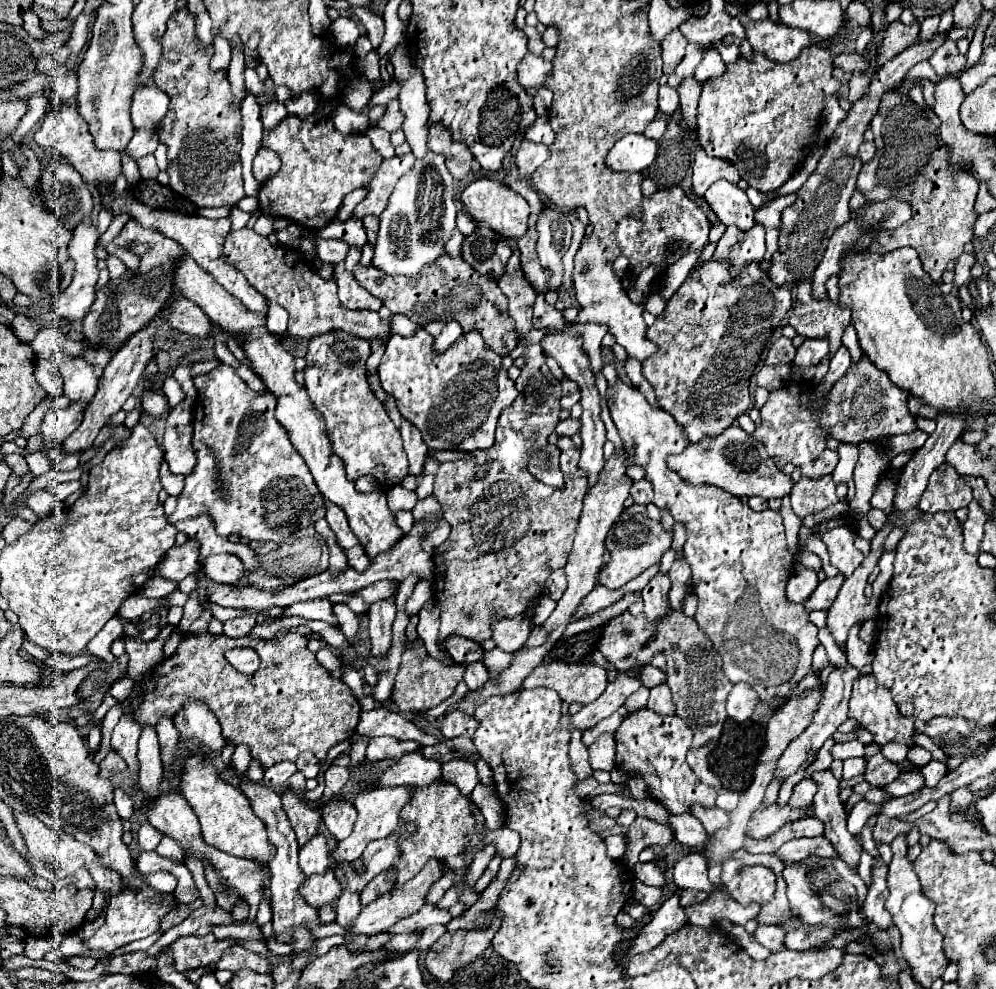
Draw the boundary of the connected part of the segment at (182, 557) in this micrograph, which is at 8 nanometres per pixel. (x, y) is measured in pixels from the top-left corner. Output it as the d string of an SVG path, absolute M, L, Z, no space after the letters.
M187 540L183 546L173 546L161 564L155 568L155 574L171 580L171 582L181 582L185 576L191 572L199 570L199 542L197 540Z

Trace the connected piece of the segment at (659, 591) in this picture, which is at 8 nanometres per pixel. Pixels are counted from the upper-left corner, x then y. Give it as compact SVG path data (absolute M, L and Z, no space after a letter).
M655 574L651 582L643 588L641 596L645 602L645 616L649 622L657 624L665 614L669 614L669 576Z

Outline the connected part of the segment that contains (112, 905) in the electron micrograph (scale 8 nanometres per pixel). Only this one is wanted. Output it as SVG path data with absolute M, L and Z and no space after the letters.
M123 888L121 894L111 896L109 906L107 906L105 924L89 940L83 940L83 944L93 952L113 952L113 950L121 948L133 940L147 938L147 936L155 934L161 918L167 912L169 912L169 908L161 908L159 904L153 904L153 900L147 900L147 902L135 900L135 892L129 892L129 888Z

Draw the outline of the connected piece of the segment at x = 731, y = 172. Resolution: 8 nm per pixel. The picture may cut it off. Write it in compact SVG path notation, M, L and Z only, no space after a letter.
M697 144L693 148L693 194L697 198L701 198L711 184L715 184L717 180L723 180L723 178L733 184L737 184L741 180L733 162L729 162L725 158L707 156L703 146Z

